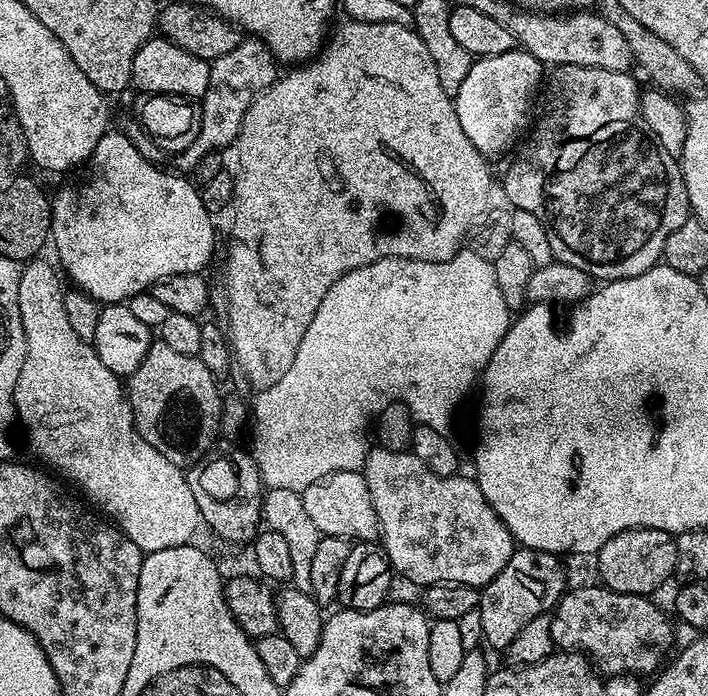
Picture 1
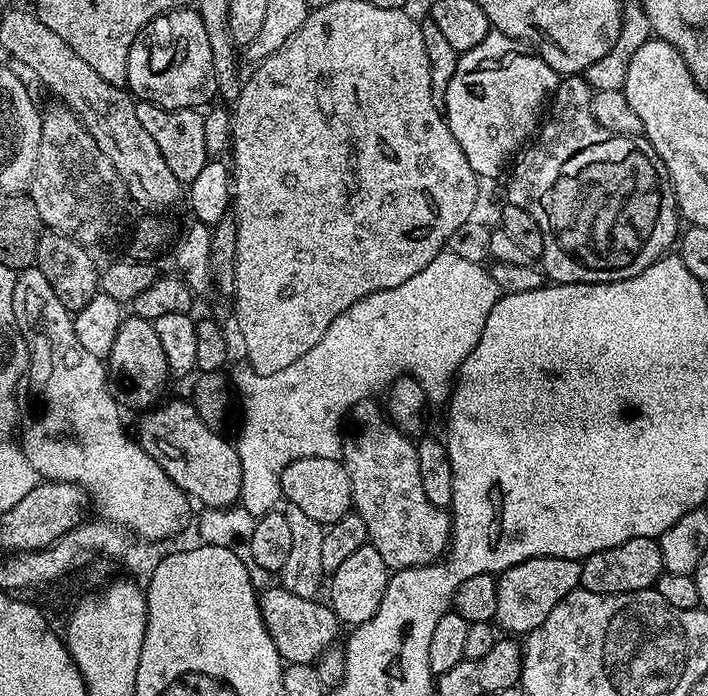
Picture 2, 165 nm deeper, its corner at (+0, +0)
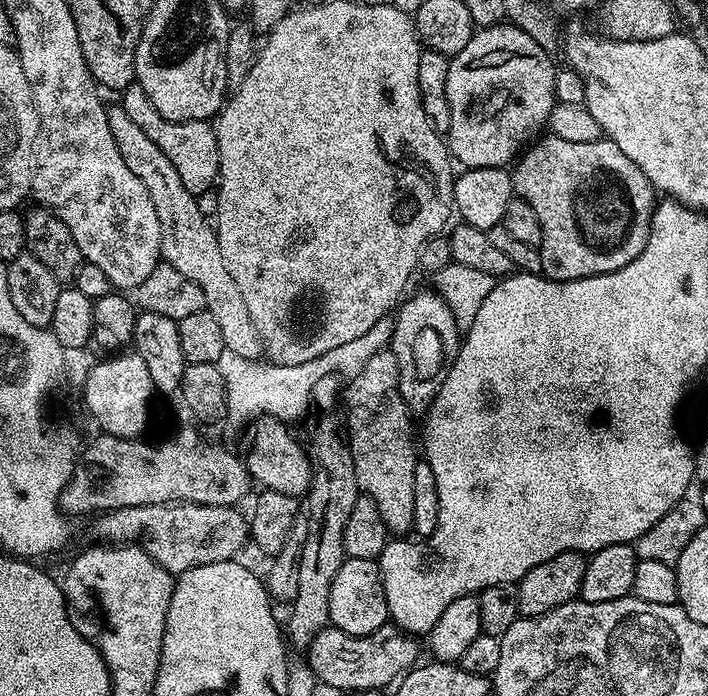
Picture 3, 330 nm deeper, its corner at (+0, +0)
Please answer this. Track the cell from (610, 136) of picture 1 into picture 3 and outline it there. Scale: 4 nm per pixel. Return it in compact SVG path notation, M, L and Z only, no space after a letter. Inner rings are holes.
M551 134L545 137L545 140L537 139L515 161L510 172L513 193L530 202L534 214L538 214L538 222L542 222L539 249L543 275L549 280L581 280L622 270L622 266L634 262L634 258L642 254L642 246L646 246L646 238L650 236L652 212L658 203L652 184L612 140L566 142L566 138Z

